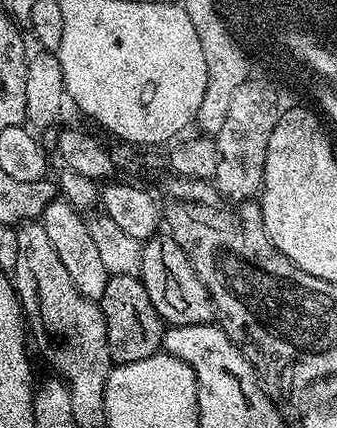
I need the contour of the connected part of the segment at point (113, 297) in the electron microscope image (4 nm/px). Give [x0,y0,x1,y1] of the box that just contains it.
[99,275,165,365]

